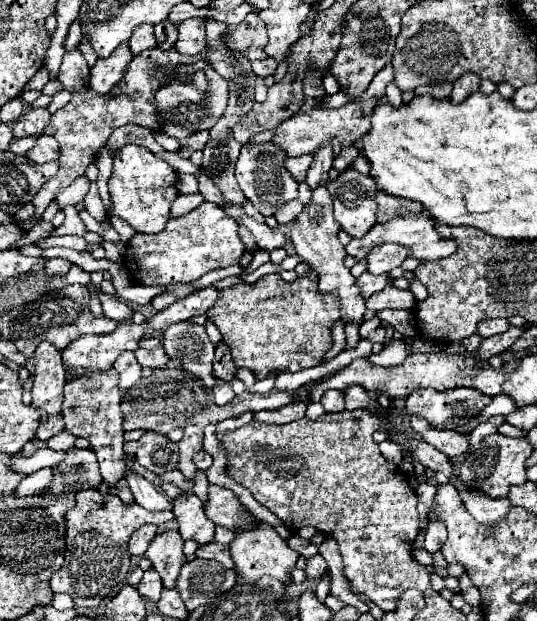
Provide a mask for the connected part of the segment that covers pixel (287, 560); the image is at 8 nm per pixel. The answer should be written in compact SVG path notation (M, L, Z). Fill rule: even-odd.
M261 523L257 529L253 531L245 531L245 533L237 533L233 543L229 545L231 549L231 557L235 563L235 573L237 573L237 583L245 585L245 583L255 583L259 581L259 577L269 575L279 579L283 585L291 583L291 571L297 565L299 553L293 551L285 539L281 539L275 529L267 523Z

